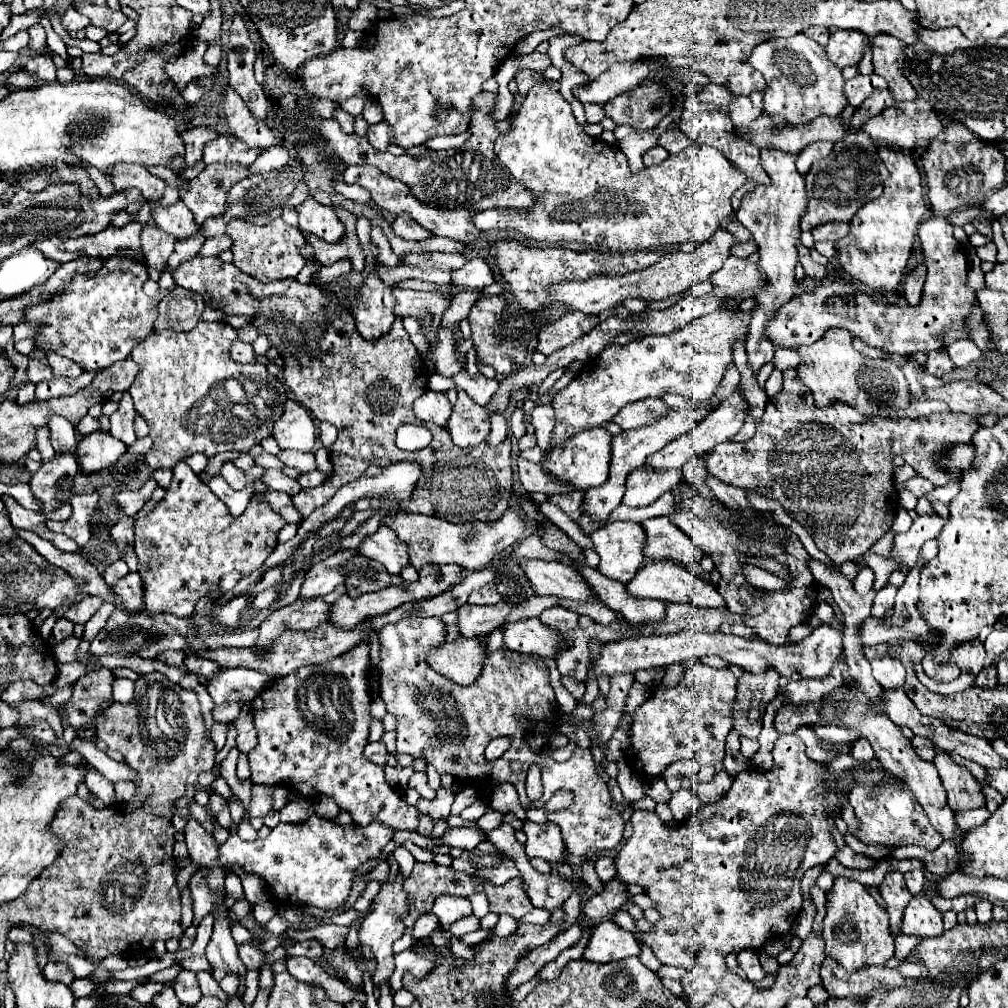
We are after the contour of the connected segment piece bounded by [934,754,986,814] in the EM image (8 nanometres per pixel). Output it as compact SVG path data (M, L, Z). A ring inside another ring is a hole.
M938 754L934 758L934 766L940 772L944 790L948 794L948 806L954 814L986 808L984 796L980 794L980 790L976 790L976 780L966 768L954 764L948 754Z

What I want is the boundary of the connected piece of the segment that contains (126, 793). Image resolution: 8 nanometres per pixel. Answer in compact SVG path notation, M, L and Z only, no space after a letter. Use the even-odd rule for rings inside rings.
M128 780L116 782L114 788L116 788L116 800L118 800L118 802L128 802L128 800L134 796L134 792L136 792L134 784L128 782Z

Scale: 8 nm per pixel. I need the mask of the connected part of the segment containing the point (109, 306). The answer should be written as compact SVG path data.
M116 256L102 258L102 268L94 276L74 274L68 292L26 306L22 320L40 324L34 336L36 346L74 360L82 370L98 372L128 358L134 346L152 334L158 310L150 308L150 298L142 290L148 278L148 268L142 262Z

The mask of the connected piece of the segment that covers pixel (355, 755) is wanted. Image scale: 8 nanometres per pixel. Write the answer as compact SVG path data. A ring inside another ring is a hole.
M360 642L356 644L352 650L348 650L344 656L334 658L326 664L316 664L316 666L302 666L300 670L284 676L284 678L276 678L264 692L260 692L254 702L252 702L252 714L254 714L254 726L258 730L258 746L248 754L248 762L250 762L250 770L252 770L252 780L254 784L266 784L266 786L288 786L290 790L296 790L298 794L302 794L304 798L316 798L316 796L328 796L332 798L342 810L346 810L356 826L368 826L370 822L378 820L382 824L386 824L392 830L408 830L408 832L416 832L416 826L419 824L419 810L415 806L408 806L400 796L396 796L396 790L390 788L384 780L384 768L370 762L362 752L368 744L368 728L370 728L370 690L368 690L368 678L370 678L370 646L368 642Z

